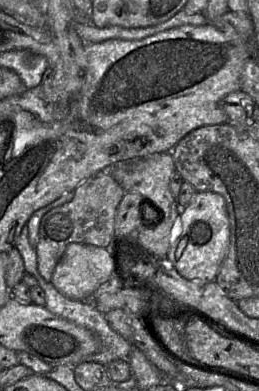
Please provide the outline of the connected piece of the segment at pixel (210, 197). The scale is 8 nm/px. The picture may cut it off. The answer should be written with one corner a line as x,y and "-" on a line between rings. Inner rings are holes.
196,192
194,197
192,198
191,202
186,207
181,207
180,220
181,220
181,224
182,224
182,231
181,231
180,236
170,245
166,258
159,259
159,260
167,261
167,263
170,264
171,266
173,266
175,268
175,270
182,277
184,277
185,279
187,279
191,282
198,282
198,283
214,282
215,278
219,272
219,269
221,267
221,264
225,258
225,255
227,253
227,250
229,247
229,241
230,241
230,221
229,221
227,206
226,206
224,197
215,192

